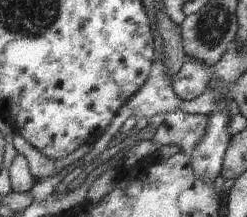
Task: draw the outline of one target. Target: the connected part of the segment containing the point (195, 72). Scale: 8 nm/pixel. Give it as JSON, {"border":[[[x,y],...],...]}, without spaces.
{"border":[[[186,58],[180,70],[171,78],[171,87],[181,101],[192,100],[208,89],[207,82],[210,77],[212,68]]]}

